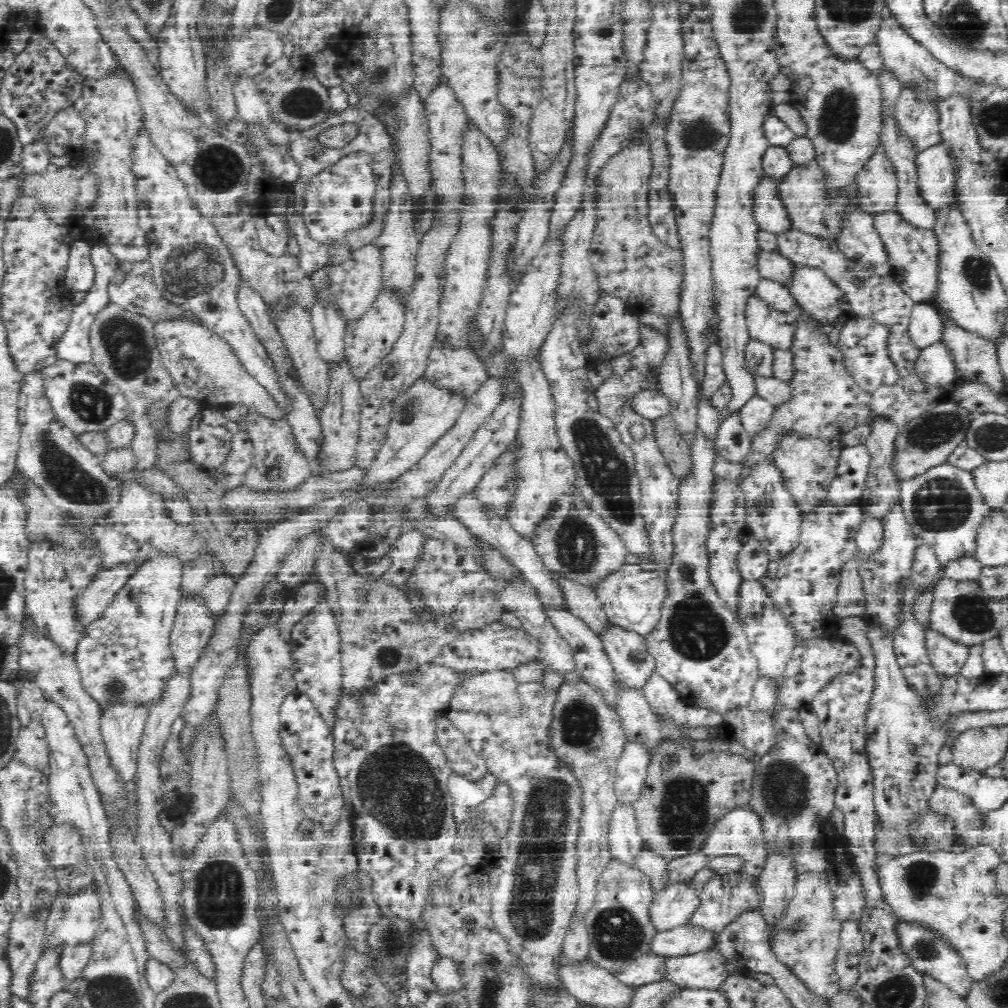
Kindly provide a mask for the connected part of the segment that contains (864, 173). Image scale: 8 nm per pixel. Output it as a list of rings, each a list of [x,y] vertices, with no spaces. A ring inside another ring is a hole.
[[[880,147],[874,155],[872,155],[872,158],[859,170],[854,181],[857,182],[859,191],[861,192],[859,203],[864,211],[871,215],[877,215],[883,212],[894,212],[897,210],[897,178],[892,163],[888,161],[886,155],[882,153],[882,147]]]

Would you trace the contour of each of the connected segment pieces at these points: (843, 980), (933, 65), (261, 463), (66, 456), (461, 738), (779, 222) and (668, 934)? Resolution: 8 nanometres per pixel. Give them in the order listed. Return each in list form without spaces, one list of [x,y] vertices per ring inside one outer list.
[[[846,918],[841,921],[841,944],[835,963],[841,989],[855,987],[859,978],[860,952],[863,949],[863,934],[858,920]]]
[[[886,13],[884,20],[880,26],[877,41],[880,48],[880,55],[884,60],[884,66],[890,67],[892,73],[896,75],[902,82],[910,82],[910,80],[917,80],[917,82],[926,82],[929,88],[929,94],[937,94],[937,98],[944,98],[952,92],[959,92],[964,96],[970,95],[970,88],[972,88],[972,79],[964,77],[962,74],[947,68],[940,60],[937,60],[918,40],[914,39],[908,30],[904,29],[902,23],[892,14]]]
[[[247,411],[247,432],[253,444],[254,464],[248,470],[248,478],[244,485],[255,490],[265,489],[290,489],[298,484],[304,483],[308,476],[311,476],[309,459],[302,453],[294,450],[292,443],[292,429],[287,421],[272,421]]]
[[[40,371],[25,376],[18,396],[19,449],[16,469],[44,489],[48,499],[74,518],[100,520],[120,501],[121,481],[110,477],[102,468],[103,454],[86,448],[50,406],[42,392]]]
[[[448,709],[436,712],[436,722],[435,738],[450,770],[466,780],[481,783],[490,773],[486,760],[474,751],[466,735],[451,721]]]
[[[764,177],[755,190],[755,221],[762,231],[775,235],[790,232],[793,228],[791,216],[779,191],[779,181]]]
[[[688,923],[667,931],[658,931],[651,952],[668,957],[697,954],[715,948],[718,931]]]

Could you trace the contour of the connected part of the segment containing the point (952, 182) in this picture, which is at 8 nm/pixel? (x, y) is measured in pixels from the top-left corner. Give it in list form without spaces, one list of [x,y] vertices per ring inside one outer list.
[[[940,142],[924,148],[917,156],[918,165],[918,184],[921,190],[921,195],[924,200],[935,209],[943,209],[948,207],[958,207],[958,195],[957,189],[957,156],[953,154],[952,147],[946,145],[944,142]]]

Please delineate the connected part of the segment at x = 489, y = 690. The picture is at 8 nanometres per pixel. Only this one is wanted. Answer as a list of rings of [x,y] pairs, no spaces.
[[[496,668],[478,673],[462,673],[462,678],[454,686],[454,694],[450,696],[448,708],[464,711],[475,715],[506,715],[508,717],[524,716],[527,711],[527,703],[518,692],[519,680],[515,672],[510,669]]]

